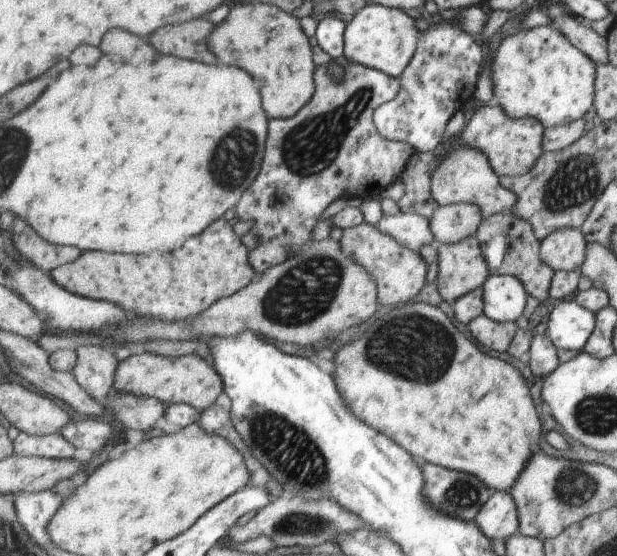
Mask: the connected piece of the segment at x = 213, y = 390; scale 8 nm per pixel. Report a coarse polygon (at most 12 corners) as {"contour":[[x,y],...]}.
{"contour":[[142,351],[114,391],[208,409],[225,383],[201,355]]}

